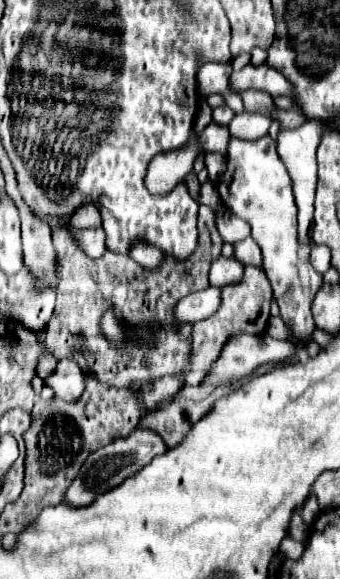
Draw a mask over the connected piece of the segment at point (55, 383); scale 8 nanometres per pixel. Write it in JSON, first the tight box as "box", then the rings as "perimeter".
{"box":[50,359,86,403],"perimeter":[[[62,359],[58,361],[54,375],[50,377],[50,387],[56,391],[56,397],[72,403],[84,393],[86,373],[72,359]]]}

